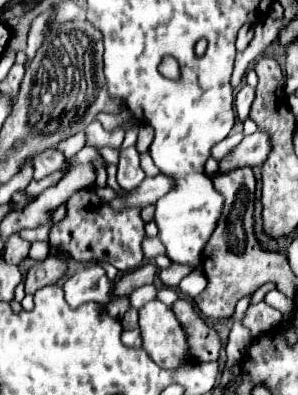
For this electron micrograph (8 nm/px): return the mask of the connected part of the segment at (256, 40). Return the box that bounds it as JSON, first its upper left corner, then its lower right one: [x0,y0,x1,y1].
[231,19,281,87]

